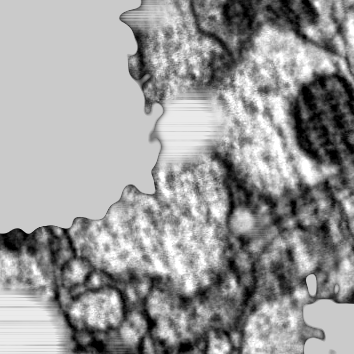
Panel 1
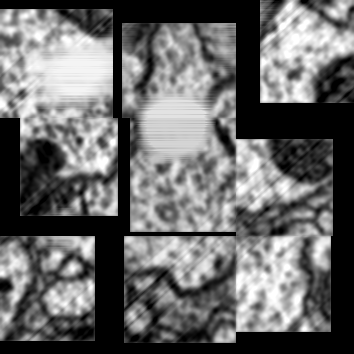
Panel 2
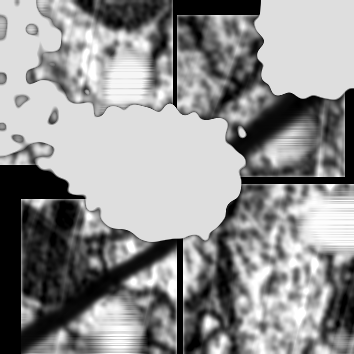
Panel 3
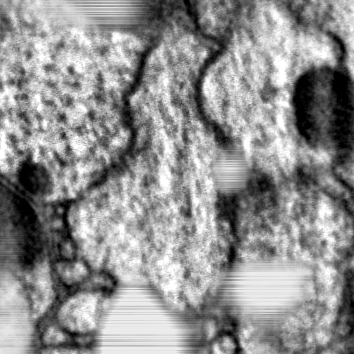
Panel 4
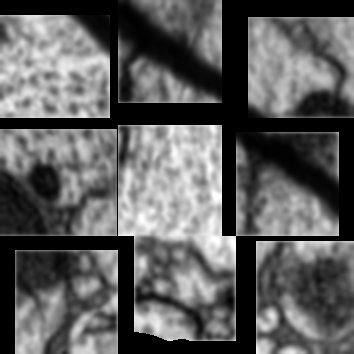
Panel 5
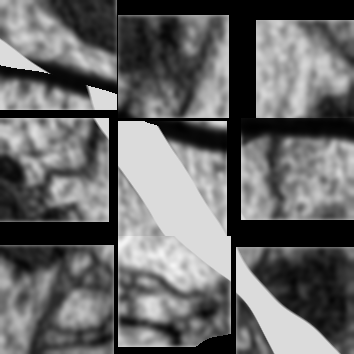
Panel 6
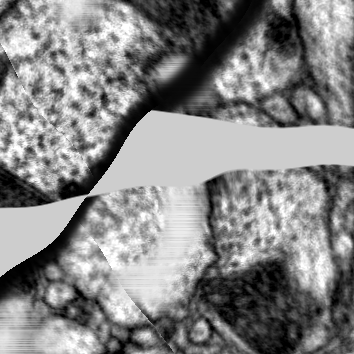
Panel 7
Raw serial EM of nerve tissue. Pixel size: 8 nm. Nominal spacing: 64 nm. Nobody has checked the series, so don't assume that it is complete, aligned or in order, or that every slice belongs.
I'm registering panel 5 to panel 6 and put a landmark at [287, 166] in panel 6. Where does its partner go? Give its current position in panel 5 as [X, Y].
[264, 199]

